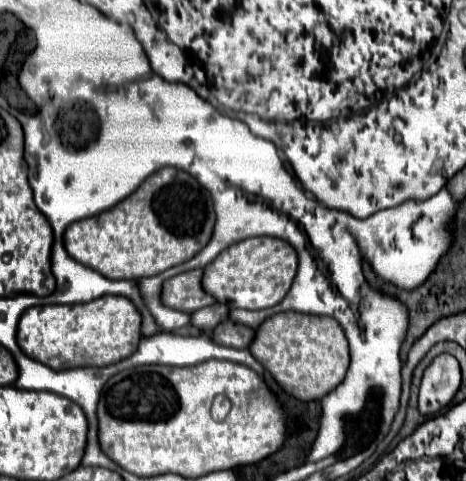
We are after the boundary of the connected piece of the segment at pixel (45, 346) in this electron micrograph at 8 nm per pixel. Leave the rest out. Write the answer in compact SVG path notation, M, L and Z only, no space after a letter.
M105 295L77 305L37 305L27 309L19 319L17 345L27 357L55 371L73 367L105 367L129 357L129 353L137 349L141 337L139 327L141 315L129 299L119 295Z

